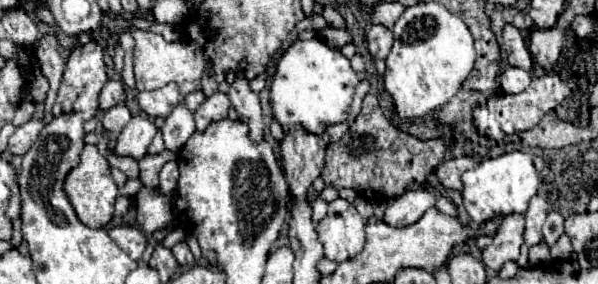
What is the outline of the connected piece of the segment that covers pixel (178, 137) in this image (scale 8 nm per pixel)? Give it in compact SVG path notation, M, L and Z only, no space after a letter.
M178 105L164 119L164 125L162 125L160 131L162 131L162 137L164 137L166 149L172 151L172 153L178 153L186 145L190 135L194 135L194 131L196 131L194 115L186 109L186 105Z

